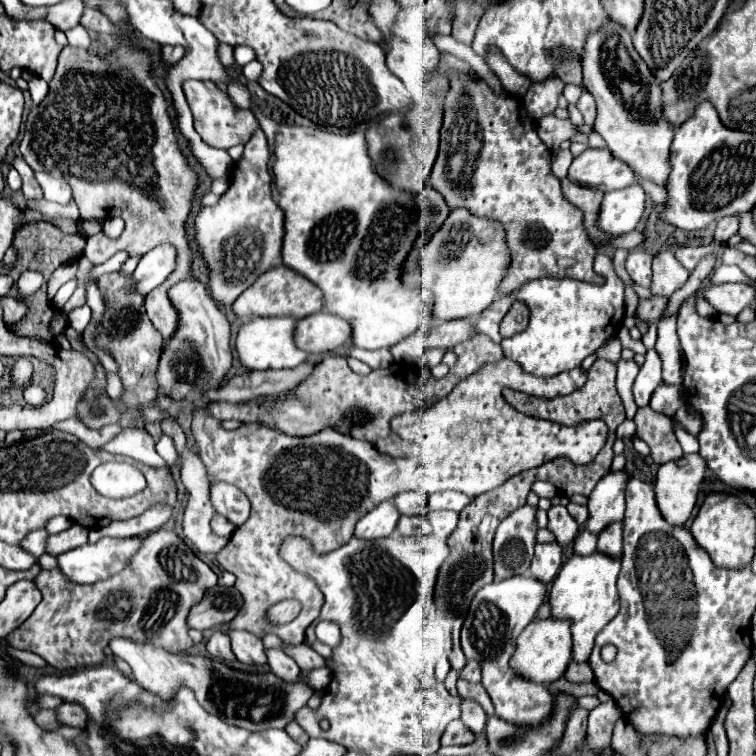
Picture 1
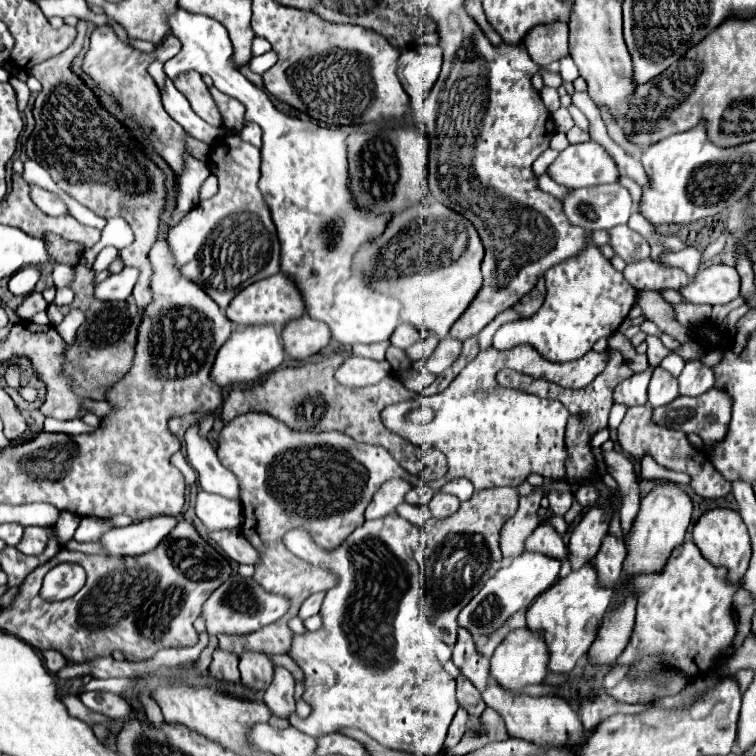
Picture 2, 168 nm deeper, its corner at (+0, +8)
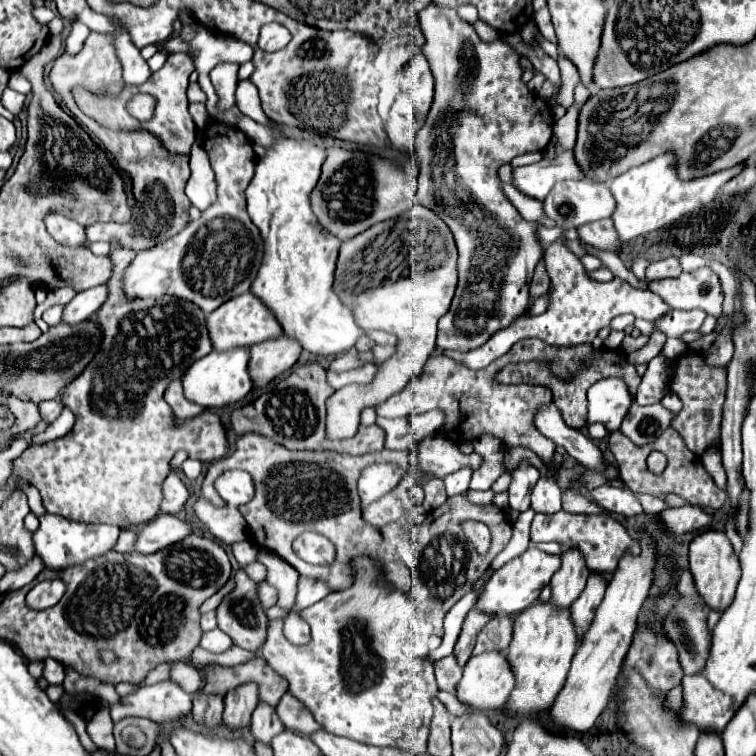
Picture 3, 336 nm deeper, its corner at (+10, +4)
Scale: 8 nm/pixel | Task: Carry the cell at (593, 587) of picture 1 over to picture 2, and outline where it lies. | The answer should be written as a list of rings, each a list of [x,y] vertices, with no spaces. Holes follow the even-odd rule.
[[[592,564],[570,572],[566,578],[558,580],[544,594],[540,594],[526,612],[526,628],[540,630],[544,642],[548,644],[548,674],[572,672],[580,658],[586,656],[590,644],[594,642],[602,616],[610,604],[612,590],[604,590],[596,582],[596,570]]]

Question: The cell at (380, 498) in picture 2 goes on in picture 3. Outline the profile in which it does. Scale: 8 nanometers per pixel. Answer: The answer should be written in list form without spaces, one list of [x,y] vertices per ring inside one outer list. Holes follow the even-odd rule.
[[[372,464],[364,468],[358,480],[358,492],[362,498],[362,508],[380,500],[386,492],[394,490],[402,480],[404,470],[394,464]]]

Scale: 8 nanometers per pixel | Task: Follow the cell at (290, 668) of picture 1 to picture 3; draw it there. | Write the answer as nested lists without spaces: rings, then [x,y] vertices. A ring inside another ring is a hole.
[[[258,702],[256,710],[252,712],[252,734],[254,738],[270,744],[270,740],[284,730],[284,724],[280,722],[276,708],[264,702]]]

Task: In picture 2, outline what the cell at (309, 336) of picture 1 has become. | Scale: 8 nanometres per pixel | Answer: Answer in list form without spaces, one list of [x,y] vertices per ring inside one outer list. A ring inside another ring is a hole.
[[[304,314],[302,318],[292,320],[282,328],[280,340],[284,344],[284,352],[288,352],[290,358],[306,360],[328,346],[330,330],[326,324],[316,322]]]

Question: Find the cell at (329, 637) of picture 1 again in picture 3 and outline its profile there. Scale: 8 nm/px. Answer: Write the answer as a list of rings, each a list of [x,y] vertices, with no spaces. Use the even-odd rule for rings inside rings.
[[[290,612],[284,622],[284,636],[292,644],[306,644],[310,640],[310,626],[302,620],[300,614]]]

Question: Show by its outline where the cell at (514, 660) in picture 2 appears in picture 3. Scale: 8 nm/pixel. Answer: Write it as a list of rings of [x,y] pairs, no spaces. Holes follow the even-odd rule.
[[[504,652],[472,656],[458,682],[458,700],[474,708],[500,708],[514,690],[516,678]]]

